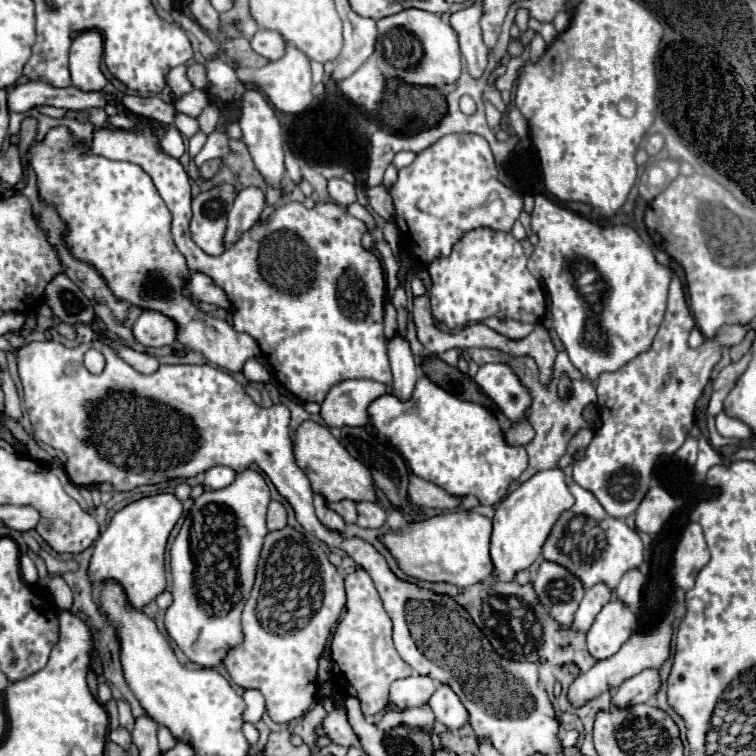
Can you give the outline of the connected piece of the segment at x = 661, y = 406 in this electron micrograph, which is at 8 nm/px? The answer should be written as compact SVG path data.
M673 274L665 320L653 340L651 350L639 354L635 360L631 360L627 366L623 366L617 372L601 374L597 380L599 410L605 412L605 406L607 406L611 414L601 416L603 426L599 428L599 432L595 432L595 438L587 446L585 458L573 464L573 480L579 486L583 486L585 490L593 492L595 498L601 502L601 506L615 518L627 518L629 514L633 514L637 510L643 496L647 494L647 484L651 480L649 476L651 476L651 470L653 470L657 458L661 454L673 454L685 442L685 438L693 426L695 404L715 368L715 362L705 362L705 358L697 358L697 352L693 348L689 348L688 339L693 328L695 328L695 320L686 304L681 282Z

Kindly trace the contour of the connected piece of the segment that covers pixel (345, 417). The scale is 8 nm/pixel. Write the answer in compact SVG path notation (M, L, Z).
M343 380L321 402L321 418L327 426L367 426L367 406L387 388L373 380Z

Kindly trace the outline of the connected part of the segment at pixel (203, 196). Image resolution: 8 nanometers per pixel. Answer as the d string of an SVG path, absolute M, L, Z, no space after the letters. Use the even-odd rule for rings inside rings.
M221 182L193 198L191 236L203 252L217 256L225 250L223 232L227 228L227 212L231 210L235 196L235 186Z

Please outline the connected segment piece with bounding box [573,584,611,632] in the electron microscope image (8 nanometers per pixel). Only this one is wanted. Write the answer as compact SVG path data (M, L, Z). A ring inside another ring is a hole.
M595 584L585 592L585 598L581 600L581 606L573 618L573 628L587 632L599 614L599 610L611 600L611 588L607 584Z

